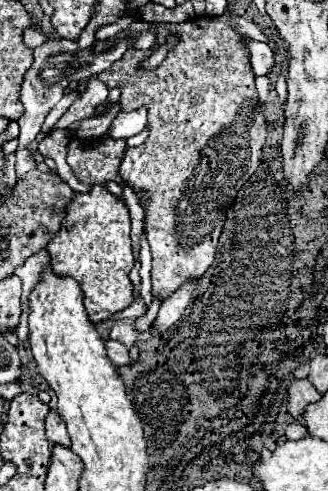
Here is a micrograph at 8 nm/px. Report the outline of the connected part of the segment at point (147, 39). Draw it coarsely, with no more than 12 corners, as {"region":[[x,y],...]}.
{"region":[[155,29],[139,33],[133,43],[139,49],[155,45]]}

